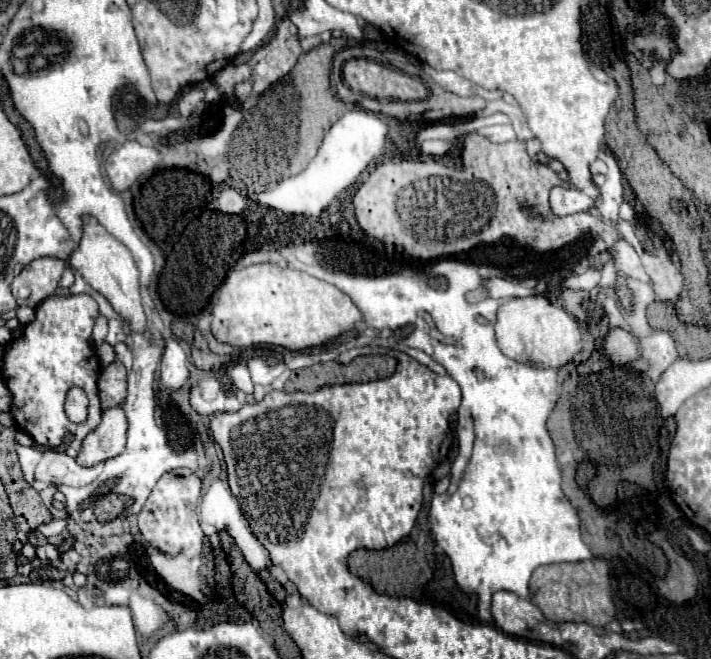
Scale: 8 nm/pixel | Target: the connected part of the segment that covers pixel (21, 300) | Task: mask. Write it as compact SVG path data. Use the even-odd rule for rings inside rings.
M41 257L31 261L11 283L13 297L17 305L37 307L57 289L59 277L65 269L65 261Z

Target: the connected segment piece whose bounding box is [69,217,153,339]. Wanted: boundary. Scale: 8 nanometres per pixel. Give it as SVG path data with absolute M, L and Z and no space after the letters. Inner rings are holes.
M83 217L83 235L79 241L79 247L71 253L69 265L75 273L83 277L87 285L91 285L95 291L99 291L113 307L113 311L121 317L125 333L141 333L147 339L153 335L147 329L147 317L141 305L141 293L139 293L139 269L133 261L131 251L111 233L107 233L95 217Z

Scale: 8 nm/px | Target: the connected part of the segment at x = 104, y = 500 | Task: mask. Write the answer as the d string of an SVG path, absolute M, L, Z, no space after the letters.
M107 493L97 499L95 517L97 517L97 521L111 521L111 519L119 517L119 513L129 505L131 505L129 497L117 495L117 493Z

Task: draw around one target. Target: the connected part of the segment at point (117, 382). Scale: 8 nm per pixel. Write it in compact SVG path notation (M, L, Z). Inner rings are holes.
M111 363L99 375L99 399L101 407L121 405L127 397L127 373L121 363Z

